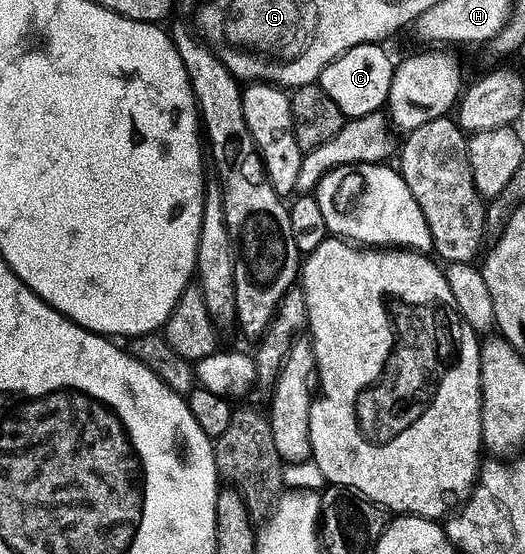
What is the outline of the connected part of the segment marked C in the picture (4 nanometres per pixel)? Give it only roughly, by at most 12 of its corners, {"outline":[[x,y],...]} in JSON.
{"outline":[[359,45],[323,69],[319,86],[346,120],[386,110],[395,60]]}

